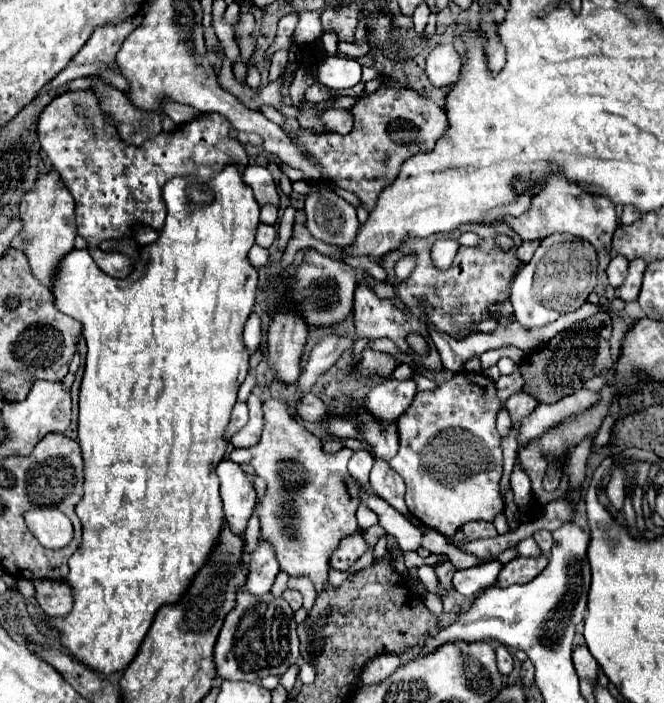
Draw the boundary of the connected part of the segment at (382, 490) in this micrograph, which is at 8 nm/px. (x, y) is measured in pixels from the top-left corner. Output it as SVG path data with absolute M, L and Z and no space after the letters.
M375 460L369 480L371 480L373 490L385 502L389 502L403 516L409 516L409 510L407 510L407 504L405 504L405 498L403 498L405 496L405 482L385 460Z

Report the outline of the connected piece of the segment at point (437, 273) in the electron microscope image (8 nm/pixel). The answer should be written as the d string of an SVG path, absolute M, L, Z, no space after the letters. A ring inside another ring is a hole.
M499 222L499 224L463 224L459 226L455 232L451 234L433 234L429 238L417 238L417 240L407 240L399 250L387 254L381 258L381 266L387 270L387 282L391 282L401 298L401 302L407 306L407 310L399 310L395 308L393 302L381 300L375 296L375 292L369 288L369 274L363 274L363 278L359 280L359 286L355 290L355 338L363 338L367 336L369 340L377 340L377 338L391 338L405 354L413 352L409 346L405 346L405 338L411 332L417 332L425 338L427 346L429 346L429 354L425 358L421 358L421 366L433 372L441 372L441 358L439 352L435 350L435 344L431 342L431 336L427 332L427 324L437 326L443 332L449 332L455 338L463 338L469 336L469 328L471 324L483 320L483 318L491 318L487 312L487 306L497 302L497 300L505 300L509 298L509 286L513 276L517 274L517 270L521 268L521 262L517 262L515 258L515 250L519 248L521 238L519 234L515 234L507 224ZM463 232L475 232L481 242L477 246L459 246L457 256L453 260L453 264L447 270L439 270L433 266L431 262L431 246L435 244L435 240L441 238L453 238L457 240ZM505 234L513 240L511 250L503 252L499 248L499 244L495 242L495 236ZM413 254L417 256L417 266L413 270L413 274L399 282L395 276L395 264L399 260L399 256L407 256Z

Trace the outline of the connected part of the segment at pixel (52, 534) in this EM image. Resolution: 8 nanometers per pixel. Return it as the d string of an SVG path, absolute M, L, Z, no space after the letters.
M45 508L45 510L33 510L25 514L27 526L33 530L35 538L45 546L45 548L63 548L67 542L73 538L73 526L67 516L63 516L55 508Z

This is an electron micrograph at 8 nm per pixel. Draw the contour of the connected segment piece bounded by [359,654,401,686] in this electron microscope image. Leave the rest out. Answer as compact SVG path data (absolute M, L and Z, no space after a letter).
M387 654L387 656L379 656L375 660L371 660L367 664L367 670L363 670L359 686L365 684L377 684L383 678L387 678L391 672L395 672L401 666L401 658L397 654Z

